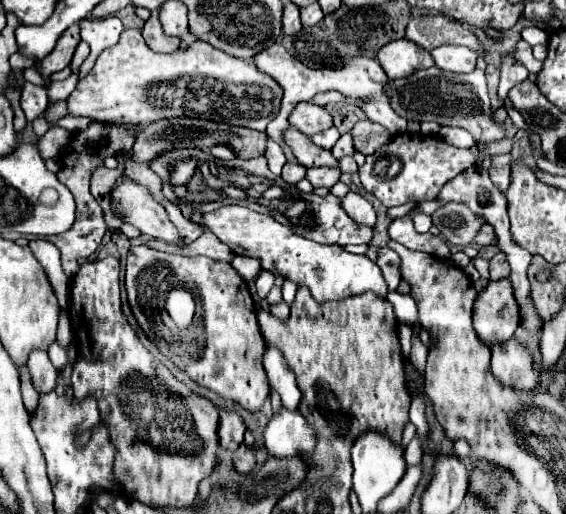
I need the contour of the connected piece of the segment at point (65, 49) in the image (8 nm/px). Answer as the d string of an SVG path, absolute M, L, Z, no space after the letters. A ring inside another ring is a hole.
M74 24L74 26L70 26L70 28L60 36L56 48L54 48L44 60L38 62L38 70L40 70L40 74L46 78L46 86L50 84L50 76L52 76L54 72L60 72L60 70L64 70L64 68L70 64L72 54L74 54L74 50L76 50L78 42L80 42L80 26Z

